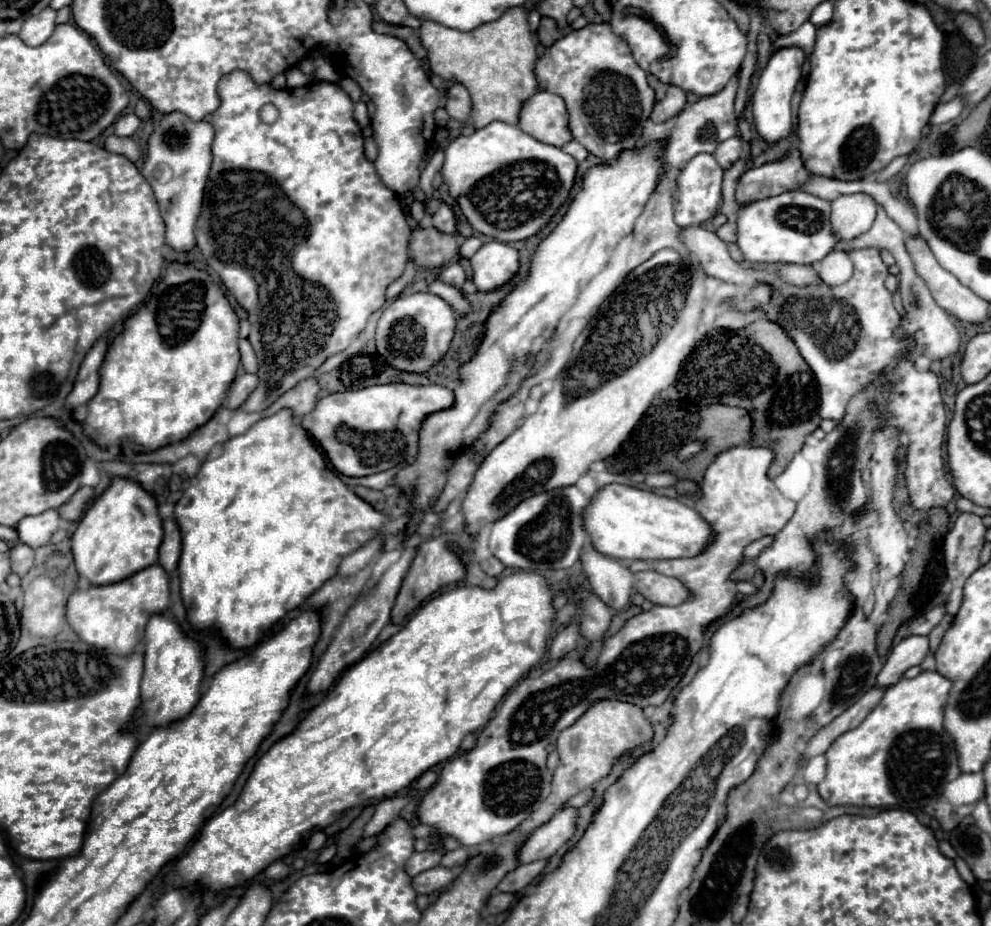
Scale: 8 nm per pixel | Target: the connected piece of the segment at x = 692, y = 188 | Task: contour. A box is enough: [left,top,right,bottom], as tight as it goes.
[673,153,725,227]

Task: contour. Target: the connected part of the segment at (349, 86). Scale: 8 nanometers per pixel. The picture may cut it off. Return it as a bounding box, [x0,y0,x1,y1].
[337,77,361,103]

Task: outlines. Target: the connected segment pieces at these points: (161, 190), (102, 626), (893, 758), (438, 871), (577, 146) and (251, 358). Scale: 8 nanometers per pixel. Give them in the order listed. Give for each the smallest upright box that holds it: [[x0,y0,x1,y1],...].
[[141,113,215,251],[67,563,169,655],[817,671,961,811],[413,867,453,895],[563,141,589,161],[239,339,257,373]]

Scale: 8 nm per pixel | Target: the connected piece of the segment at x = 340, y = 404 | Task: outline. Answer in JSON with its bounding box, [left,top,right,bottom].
[301,385,453,477]

